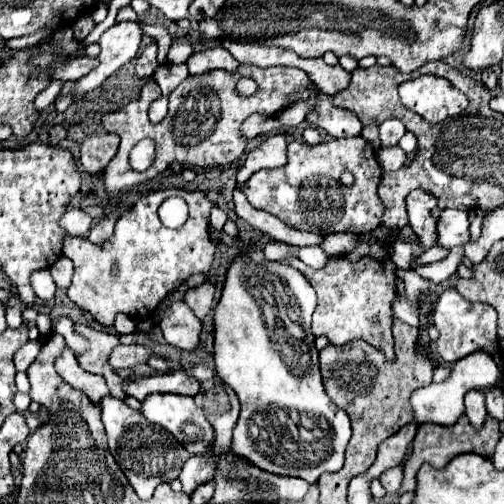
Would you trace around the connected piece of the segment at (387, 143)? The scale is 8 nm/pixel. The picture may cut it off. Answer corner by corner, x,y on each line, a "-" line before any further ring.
387,119
379,125
379,137
381,137
381,147
391,147
397,145
399,139
405,135
405,125
399,119

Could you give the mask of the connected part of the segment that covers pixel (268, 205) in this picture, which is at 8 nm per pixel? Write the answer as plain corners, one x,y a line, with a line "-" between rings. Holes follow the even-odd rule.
347,137
347,139
329,139
321,143
319,147
307,147
307,143
289,143
287,147
287,163
277,169
261,169
253,173
245,183
237,185
247,197
247,201
261,211
267,211
275,217
279,217
283,223
297,231
311,231
311,233
357,233
357,235
367,235
373,229
381,225
383,217
383,203
377,195
377,185
381,179
381,167
375,159
373,147
361,137
-
349,171
355,181
353,185
343,185
341,183
341,173

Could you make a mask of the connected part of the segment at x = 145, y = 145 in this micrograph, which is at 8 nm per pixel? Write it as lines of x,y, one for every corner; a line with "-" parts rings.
143,139
139,141
135,147
133,147
133,153
131,153
131,165
135,171
145,171
153,159
155,159
155,145
151,143
151,139

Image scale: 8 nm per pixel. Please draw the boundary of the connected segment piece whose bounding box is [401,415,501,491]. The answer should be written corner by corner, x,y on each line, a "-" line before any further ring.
465,415
459,417
459,421
451,427
443,427
443,425
437,425
437,423
423,423
417,431
417,437
413,441
413,447
411,447
411,455
405,463
401,489
415,491
415,475
417,475
417,471
423,463
431,463
433,467
439,469
439,467
445,467
447,461
451,461
455,455
461,455
461,453
479,453
483,457
493,457
495,445
497,445
499,439
501,439
499,421
493,419
493,417
487,417
481,429
475,429

